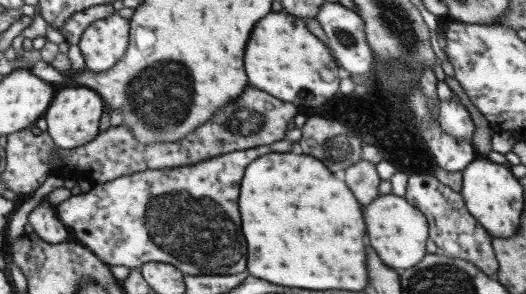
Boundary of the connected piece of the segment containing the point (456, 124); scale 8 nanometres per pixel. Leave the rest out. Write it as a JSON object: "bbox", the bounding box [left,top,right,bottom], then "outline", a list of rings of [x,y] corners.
{"bbox":[438,93,475,140],"outline":[[[455,93],[450,99],[440,102],[438,120],[445,134],[457,139],[471,140],[472,133],[475,131],[469,110]]]}

